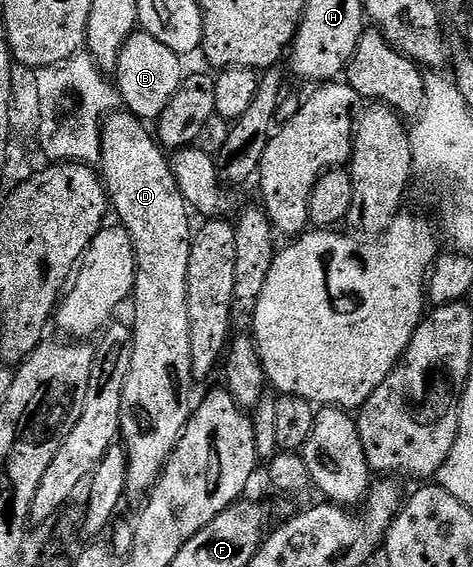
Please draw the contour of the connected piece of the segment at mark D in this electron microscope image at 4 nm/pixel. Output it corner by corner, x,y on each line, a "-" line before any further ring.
113,112
106,117
101,128
101,161
99,163
99,174
105,184
108,201
111,203
111,210
117,213
116,221
124,226
125,231
131,236
131,244
135,248
135,260
137,261
137,271
135,272
135,284
131,295
131,306
133,302
133,322
131,329
133,332
133,351
131,352
131,368
127,372
127,380
123,384
123,396
121,397
121,429
119,431
120,441
123,443
125,453
128,454
126,464
126,486
125,494
130,498
144,499
149,494
165,466
165,462
172,456
176,448
177,441
180,440
185,426
189,422
191,415
191,404
189,406
189,389
195,385
193,377
193,365
191,364
191,320
189,319
189,309
187,308
187,272
189,271
189,261
191,260
191,244
195,233
194,227
189,227
189,216
191,209
185,202
176,184
176,178
170,166
170,159
166,151
159,145
156,137
152,133
145,131
146,123
135,115
128,112

